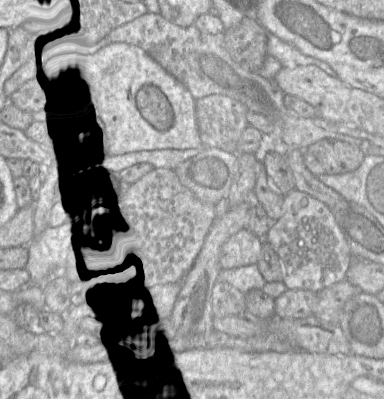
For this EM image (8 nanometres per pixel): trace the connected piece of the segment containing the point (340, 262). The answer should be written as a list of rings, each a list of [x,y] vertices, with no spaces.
[[[296,189],[283,198],[282,216],[263,238],[278,255],[283,268],[283,284],[288,290],[320,292],[346,278],[354,258],[335,221],[322,202]]]

